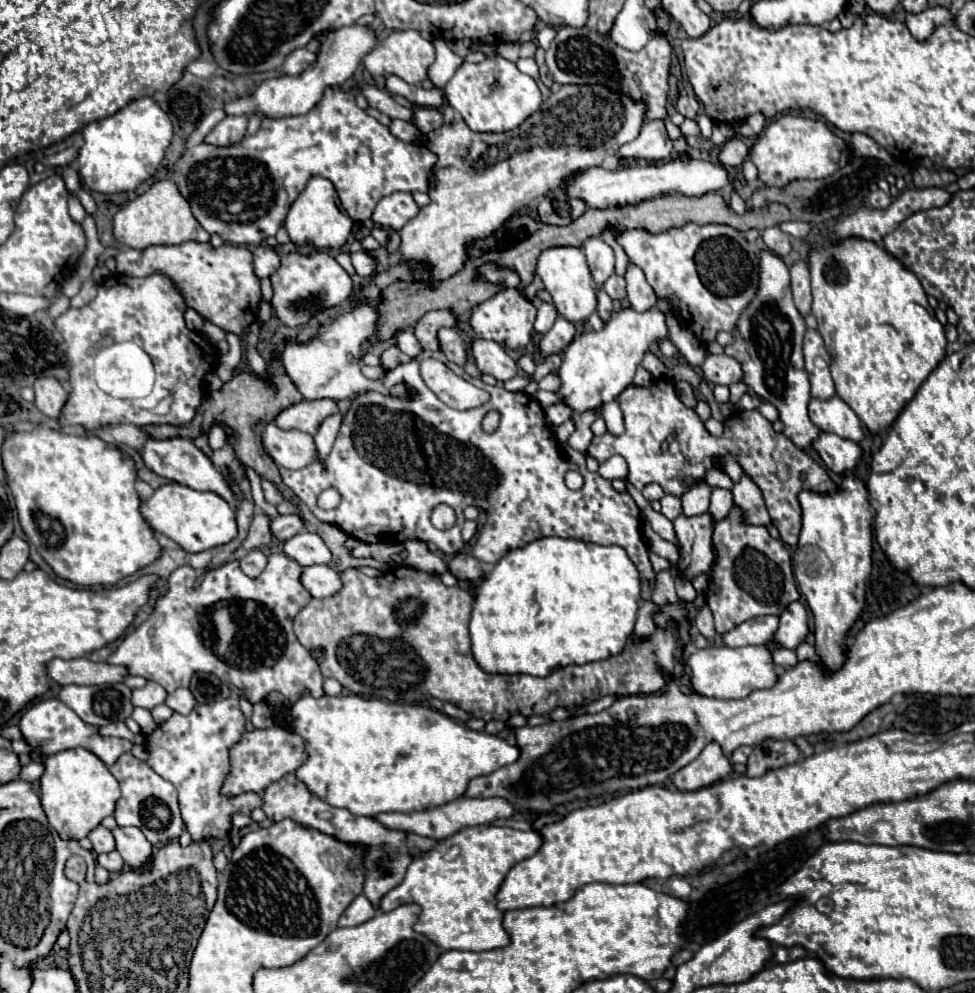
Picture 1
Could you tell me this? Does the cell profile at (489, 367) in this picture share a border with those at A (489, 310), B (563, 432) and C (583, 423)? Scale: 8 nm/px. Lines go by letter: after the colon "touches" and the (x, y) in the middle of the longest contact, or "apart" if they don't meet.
A: touches (497, 342)
B: apart
C: apart

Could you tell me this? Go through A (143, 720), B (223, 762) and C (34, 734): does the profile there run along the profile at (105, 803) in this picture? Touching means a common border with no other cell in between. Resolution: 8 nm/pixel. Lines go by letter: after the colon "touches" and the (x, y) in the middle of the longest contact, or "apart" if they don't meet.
A: apart
B: apart
C: touches (84, 749)

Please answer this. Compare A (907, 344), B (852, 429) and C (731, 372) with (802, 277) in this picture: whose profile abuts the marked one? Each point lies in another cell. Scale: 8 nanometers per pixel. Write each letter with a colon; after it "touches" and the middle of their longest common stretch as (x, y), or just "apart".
A: touches (811, 289)
B: apart
C: apart

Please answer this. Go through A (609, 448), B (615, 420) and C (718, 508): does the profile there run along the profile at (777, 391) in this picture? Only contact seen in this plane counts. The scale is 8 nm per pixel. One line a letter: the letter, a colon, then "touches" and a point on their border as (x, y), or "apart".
A: touches (792, 442)
B: apart
C: apart

